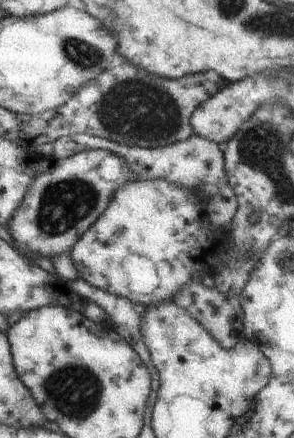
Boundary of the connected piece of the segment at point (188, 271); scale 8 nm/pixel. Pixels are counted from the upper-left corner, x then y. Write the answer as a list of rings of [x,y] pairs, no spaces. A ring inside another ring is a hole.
[[[132,177],[120,186],[108,202],[103,214],[81,235],[70,251],[73,266],[77,269],[78,280],[85,281],[96,289],[130,300],[138,309],[170,302],[177,292],[191,283],[201,283],[204,275],[219,271],[220,261],[206,265],[206,251],[222,253],[222,241],[230,241],[230,223],[221,230],[211,230],[211,223],[203,215],[203,203],[191,189],[167,182],[160,178],[138,180]],[[130,255],[146,257],[154,263],[160,279],[158,287],[148,295],[134,295],[128,287],[128,277],[122,269],[122,261]]]

